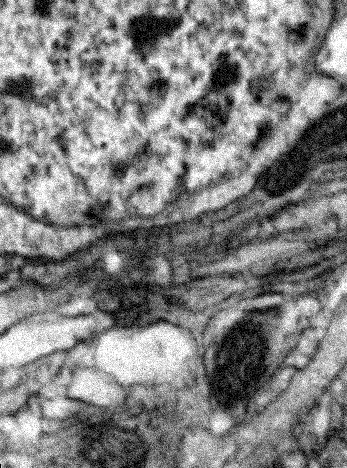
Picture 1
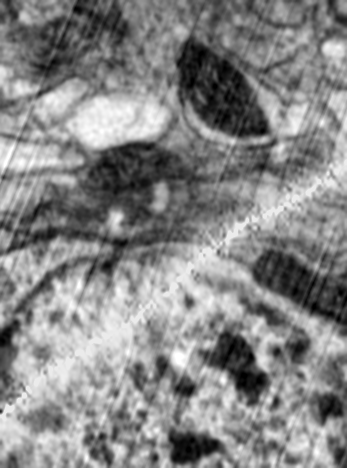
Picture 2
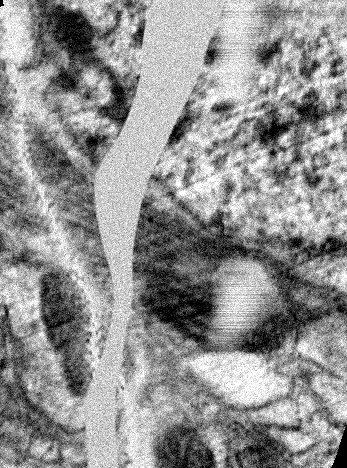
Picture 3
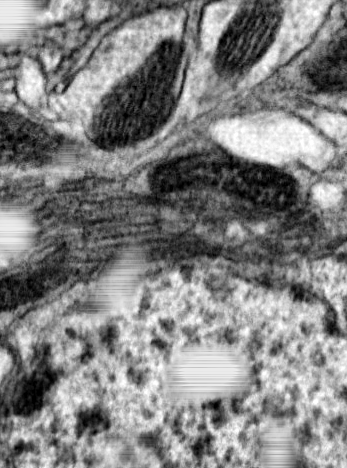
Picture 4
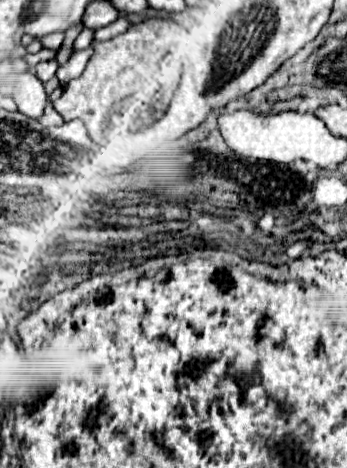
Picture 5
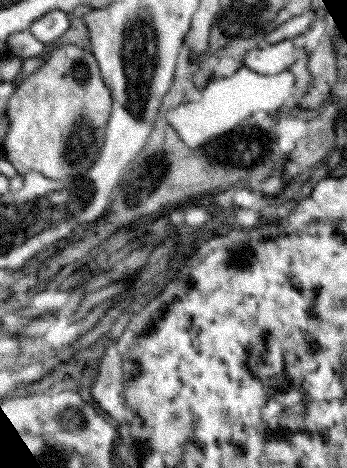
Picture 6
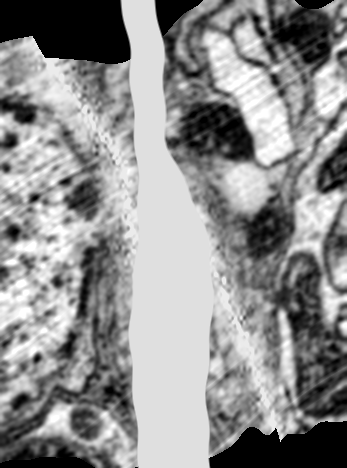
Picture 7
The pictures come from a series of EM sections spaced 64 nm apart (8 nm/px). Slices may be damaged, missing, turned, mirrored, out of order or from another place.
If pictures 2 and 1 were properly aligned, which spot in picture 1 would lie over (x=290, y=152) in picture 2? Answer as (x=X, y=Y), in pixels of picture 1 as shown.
(x=296, y=281)

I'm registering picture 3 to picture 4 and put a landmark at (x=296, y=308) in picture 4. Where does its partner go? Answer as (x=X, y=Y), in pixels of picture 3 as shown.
(x=334, y=230)

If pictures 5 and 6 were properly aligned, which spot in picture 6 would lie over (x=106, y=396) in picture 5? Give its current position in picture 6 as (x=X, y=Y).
(x=195, y=416)

